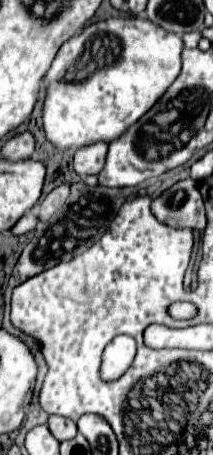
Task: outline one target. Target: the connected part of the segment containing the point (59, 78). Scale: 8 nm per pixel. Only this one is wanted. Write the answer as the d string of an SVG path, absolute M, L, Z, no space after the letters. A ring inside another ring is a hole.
M108 18L86 26L56 54L46 80L44 132L60 150L100 140L112 142L126 132L178 78L184 42L148 18Z

